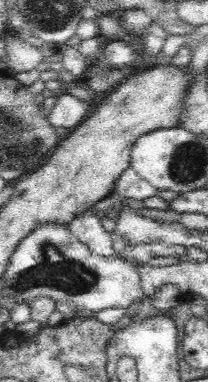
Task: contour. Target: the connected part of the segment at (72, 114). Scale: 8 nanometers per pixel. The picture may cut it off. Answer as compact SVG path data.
M65 93L58 95L58 99L47 117L47 122L54 128L62 126L73 130L89 116L90 110L93 110L93 108L89 107L88 102Z

